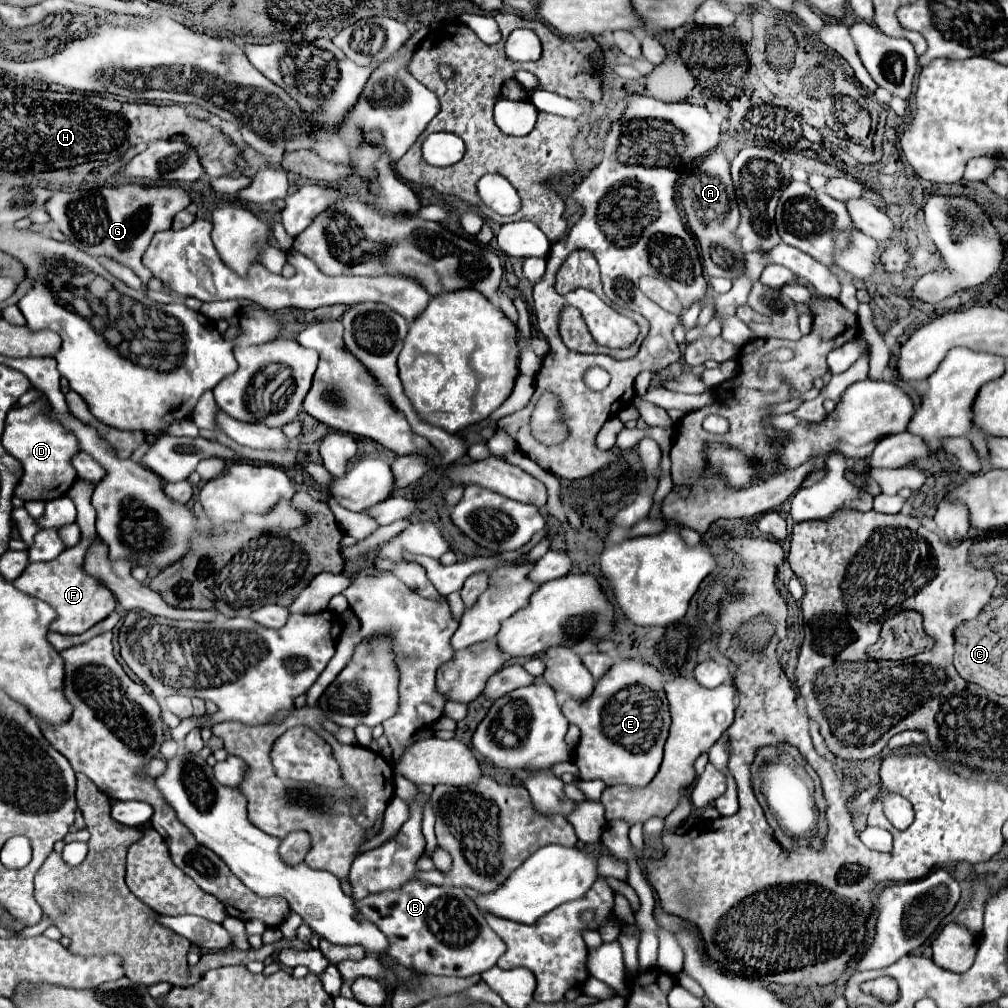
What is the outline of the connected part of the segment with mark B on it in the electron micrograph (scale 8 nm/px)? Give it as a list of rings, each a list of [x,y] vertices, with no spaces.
[[[410,881],[398,891],[368,895],[356,903],[362,915],[376,923],[390,939],[388,955],[404,967],[414,967],[430,975],[470,977],[494,967],[506,953],[504,941],[490,931],[474,901],[458,887],[434,887]]]

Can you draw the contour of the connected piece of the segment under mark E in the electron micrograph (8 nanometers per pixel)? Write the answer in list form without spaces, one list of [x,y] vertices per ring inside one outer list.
[[[620,659],[608,669],[608,673],[602,679],[596,681],[596,687],[588,699],[584,701],[566,699],[566,703],[562,705],[562,713],[582,733],[580,743],[574,749],[574,757],[572,757],[572,763],[580,771],[578,779],[582,781],[600,779],[608,787],[612,785],[646,787],[654,777],[654,773],[658,773],[662,761],[662,749],[670,729],[670,711],[664,691],[664,677],[650,663],[642,663],[636,659]]]

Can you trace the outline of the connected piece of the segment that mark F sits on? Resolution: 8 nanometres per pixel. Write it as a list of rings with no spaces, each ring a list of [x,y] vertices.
[[[78,479],[66,493],[74,501],[76,511],[78,511],[76,523],[80,525],[80,531],[82,531],[80,543],[62,551],[56,559],[52,559],[48,563],[30,563],[24,569],[24,573],[18,579],[14,579],[14,583],[12,583],[22,593],[34,595],[36,599],[44,599],[44,603],[50,603],[58,611],[58,619],[54,619],[54,623],[50,623],[50,631],[64,633],[64,635],[84,633],[86,629],[90,629],[92,625],[96,625],[98,621],[108,617],[108,613],[114,611],[114,607],[116,607],[116,599],[114,599],[112,591],[106,585],[102,585],[98,579],[88,575],[84,569],[90,543],[94,543],[94,537],[96,537],[96,529],[94,529],[96,513],[90,503],[92,491],[94,491],[92,483]]]

